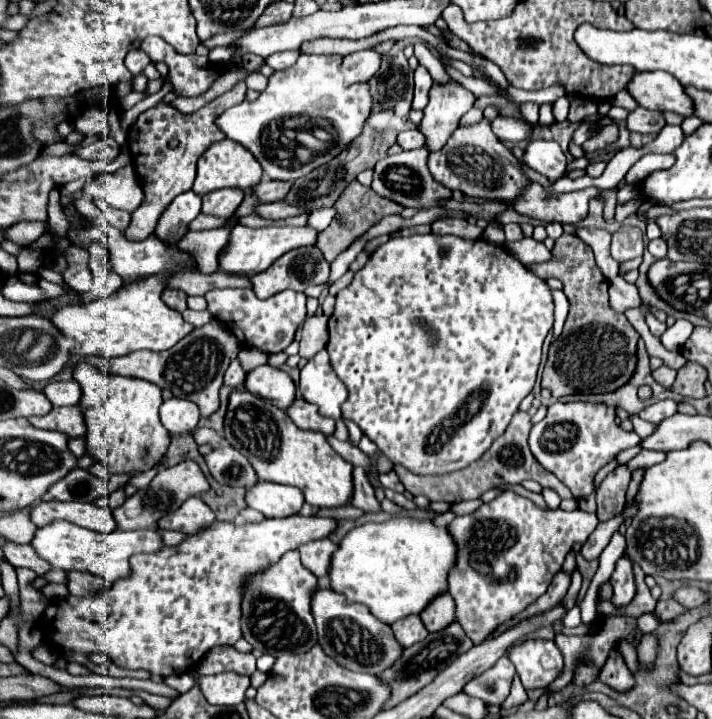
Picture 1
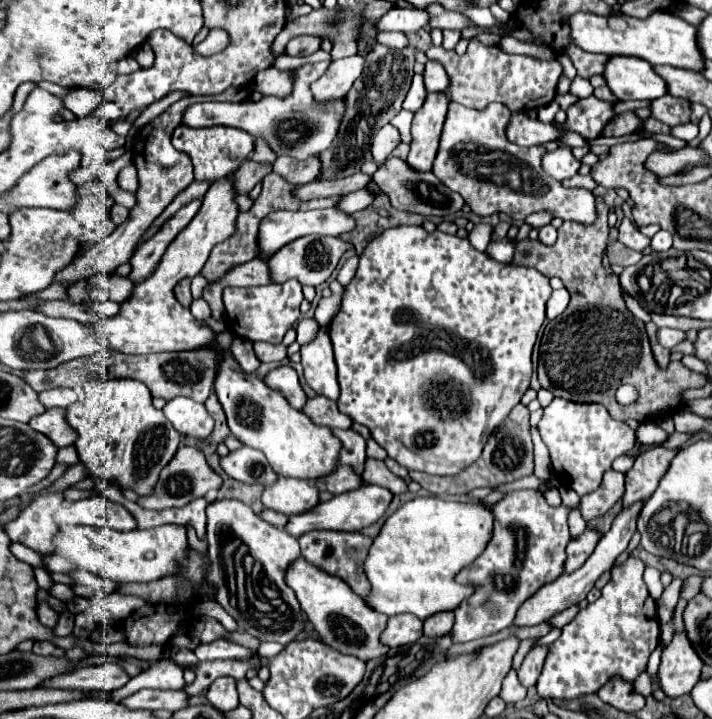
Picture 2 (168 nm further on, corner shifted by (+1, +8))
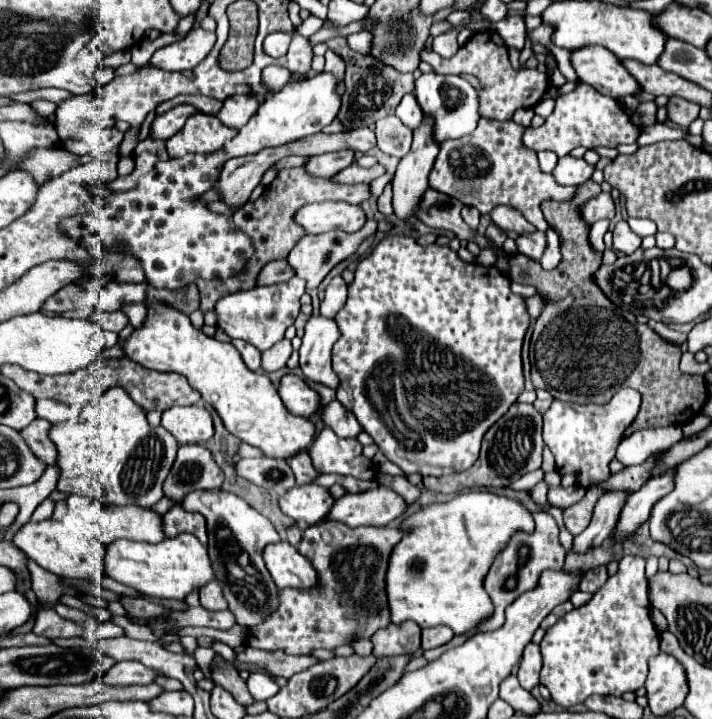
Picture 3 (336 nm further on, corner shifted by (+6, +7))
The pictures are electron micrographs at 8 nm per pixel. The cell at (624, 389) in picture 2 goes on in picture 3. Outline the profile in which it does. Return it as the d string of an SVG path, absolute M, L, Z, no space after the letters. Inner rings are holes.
M628 387L620 389L606 405L552 401L550 409L542 415L542 437L554 453L558 475L576 475L576 485L584 489L604 483L610 477L608 463L614 459L616 447L622 441L626 427L636 417L641 401L640 393Z

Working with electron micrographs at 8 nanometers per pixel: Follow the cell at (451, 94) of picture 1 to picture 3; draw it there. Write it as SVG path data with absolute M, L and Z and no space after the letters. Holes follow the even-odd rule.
M424 117L420 127L416 127L414 131L412 149L400 159L396 175L392 179L394 213L402 221L406 221L414 213L420 201L420 193L424 193L424 189L428 187L428 173L438 155L438 143L432 135L432 117Z

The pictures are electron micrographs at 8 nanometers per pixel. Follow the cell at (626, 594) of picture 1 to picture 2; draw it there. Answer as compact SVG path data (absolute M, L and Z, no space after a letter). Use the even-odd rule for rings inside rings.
M629 556L625 564L615 566L611 570L611 580L601 590L601 598L579 610L579 614L561 630L561 636L549 644L549 654L543 666L543 672L537 680L537 692L541 698L559 698L559 700L575 700L587 694L595 694L603 684L611 678L619 676L621 680L635 682L635 678L647 670L647 662L651 652L659 646L659 616L657 602L651 598L645 582L643 582L645 564L639 558Z

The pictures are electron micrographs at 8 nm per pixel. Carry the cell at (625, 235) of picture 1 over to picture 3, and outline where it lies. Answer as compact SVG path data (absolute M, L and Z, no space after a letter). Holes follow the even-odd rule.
M626 221L616 223L616 227L614 227L614 247L616 249L620 249L620 251L630 255L640 247L640 243L642 243L642 239L636 233L630 231Z

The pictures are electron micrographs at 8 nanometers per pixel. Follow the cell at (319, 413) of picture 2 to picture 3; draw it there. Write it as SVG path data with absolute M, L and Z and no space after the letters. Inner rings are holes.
M332 401L328 405L322 405L318 413L320 413L322 423L326 427L330 427L332 431L336 431L340 437L356 437L362 431L354 413L348 413L348 409L344 409L340 405L340 401Z

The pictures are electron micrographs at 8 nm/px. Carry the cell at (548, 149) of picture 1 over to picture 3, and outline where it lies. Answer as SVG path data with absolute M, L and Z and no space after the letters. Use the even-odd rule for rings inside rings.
M564 155L558 159L552 175L558 185L582 185L590 179L594 167L588 165L584 159L576 159L572 155Z

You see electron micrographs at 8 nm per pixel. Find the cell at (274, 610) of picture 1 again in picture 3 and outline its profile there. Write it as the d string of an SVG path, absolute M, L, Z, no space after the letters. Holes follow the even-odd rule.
M196 491L196 493L188 493L188 497L184 497L182 507L188 511L198 511L206 517L206 527L208 527L208 555L212 561L212 569L214 569L214 579L222 585L222 595L228 603L228 611L234 615L236 623L252 629L260 623L264 623L264 619L268 617L268 613L274 613L280 605L278 599L278 587L270 575L270 571L266 569L262 551L266 545L272 543L282 543L278 531L272 527L272 523L262 517L256 509L252 509L244 499L236 497L234 493L228 491Z

